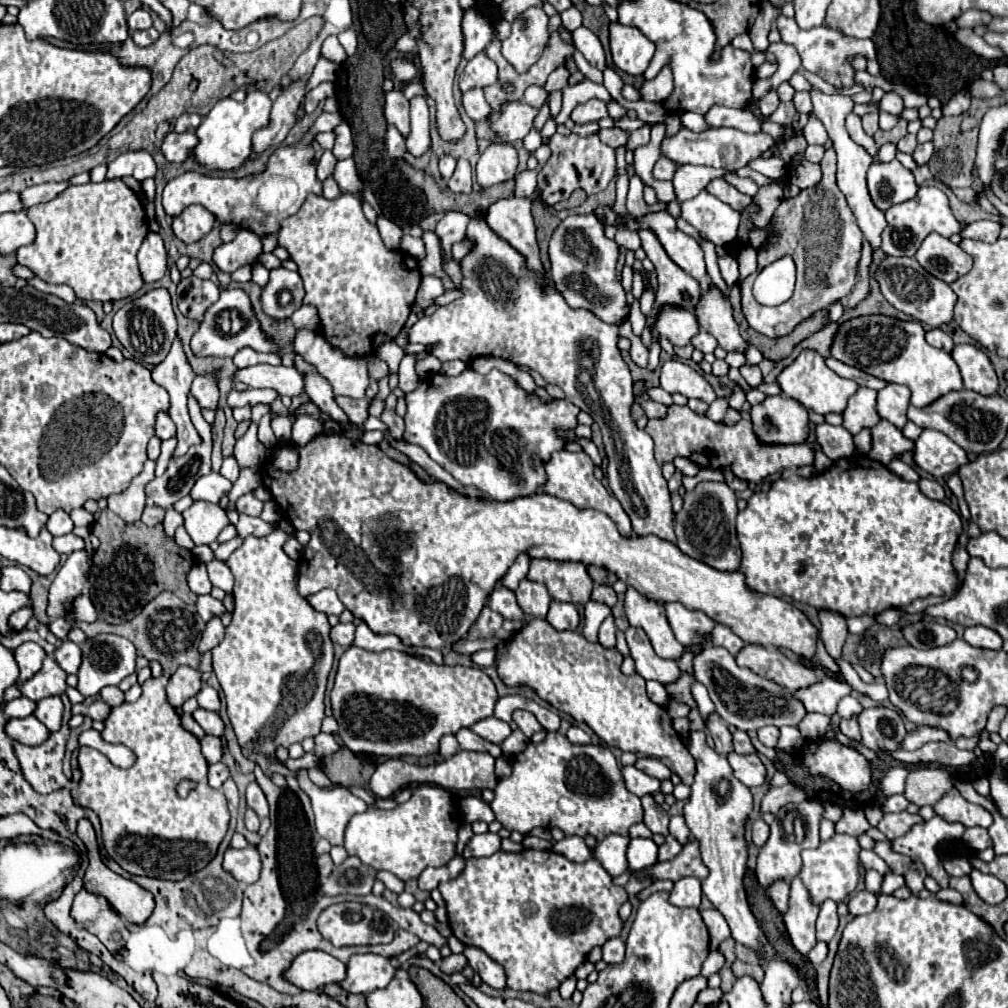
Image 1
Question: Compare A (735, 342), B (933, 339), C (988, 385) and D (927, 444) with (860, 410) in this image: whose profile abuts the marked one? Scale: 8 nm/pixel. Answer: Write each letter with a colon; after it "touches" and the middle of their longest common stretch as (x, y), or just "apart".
A: apart
B: apart
C: apart
D: apart

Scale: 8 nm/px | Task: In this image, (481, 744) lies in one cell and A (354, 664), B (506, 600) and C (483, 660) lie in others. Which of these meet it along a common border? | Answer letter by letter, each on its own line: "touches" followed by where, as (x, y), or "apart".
A: touches (461, 728)
B: apart
C: apart

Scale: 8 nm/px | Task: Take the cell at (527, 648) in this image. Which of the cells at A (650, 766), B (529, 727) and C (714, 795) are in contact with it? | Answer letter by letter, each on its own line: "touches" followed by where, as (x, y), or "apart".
A: touches (648, 757)
B: apart
C: touches (689, 752)

